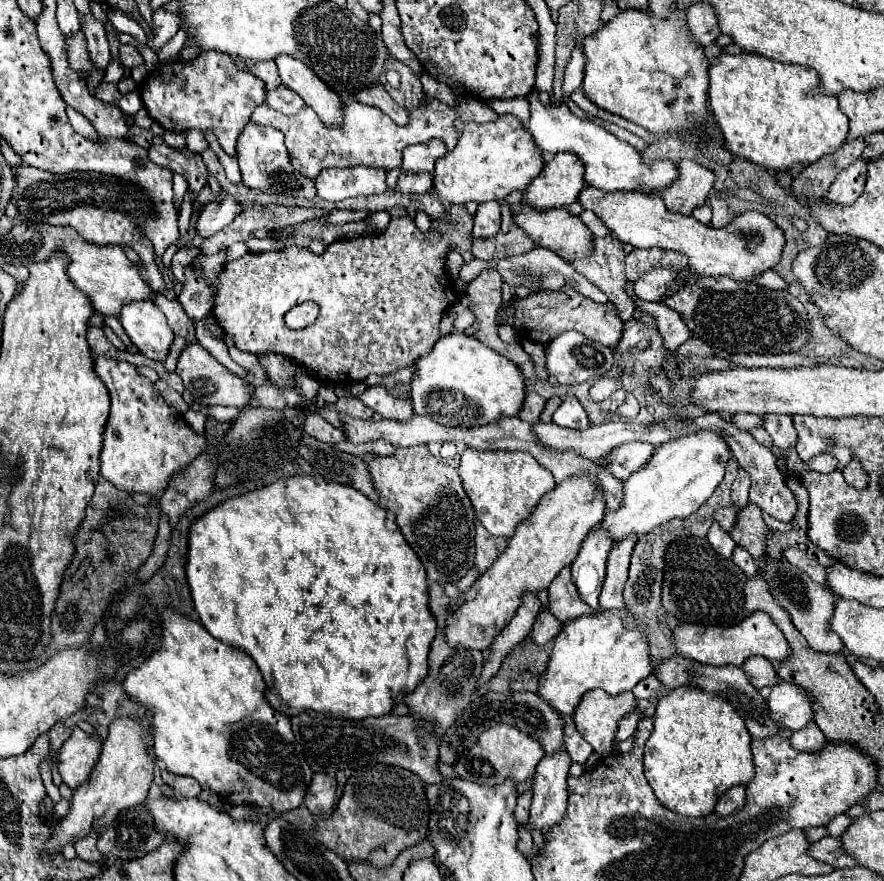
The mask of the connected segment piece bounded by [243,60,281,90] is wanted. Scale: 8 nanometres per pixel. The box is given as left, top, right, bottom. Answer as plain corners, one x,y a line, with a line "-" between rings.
243,60
247,64
247,68
257,74
257,78
261,78
267,86
267,90
275,90
281,84
281,78
277,74
277,64
273,60

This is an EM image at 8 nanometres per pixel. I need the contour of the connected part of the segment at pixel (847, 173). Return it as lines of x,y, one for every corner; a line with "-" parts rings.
859,158
853,166
845,168
841,174
837,174
835,182
829,188
827,202
851,206
859,198
859,194
863,192
865,178
867,178
867,162

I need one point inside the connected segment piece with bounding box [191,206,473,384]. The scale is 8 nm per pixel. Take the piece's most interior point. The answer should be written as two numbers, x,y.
381,295

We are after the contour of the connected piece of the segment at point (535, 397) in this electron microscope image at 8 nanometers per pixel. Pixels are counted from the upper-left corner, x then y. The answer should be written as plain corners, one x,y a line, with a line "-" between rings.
527,392
525,402
523,402
517,416
529,424
535,424
539,420
539,414
543,412
543,408
545,408
545,400
535,392

